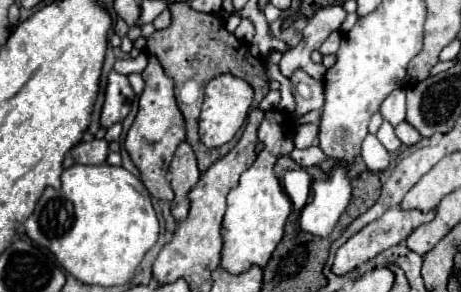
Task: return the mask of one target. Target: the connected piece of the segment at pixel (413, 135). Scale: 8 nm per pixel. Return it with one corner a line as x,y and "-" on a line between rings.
403,121
403,123
399,123
395,127
395,131
397,131
397,137
403,141
403,145
407,145
407,147
413,147
413,145
417,145
423,137
419,135
419,131
415,129
415,127
411,127
407,121

